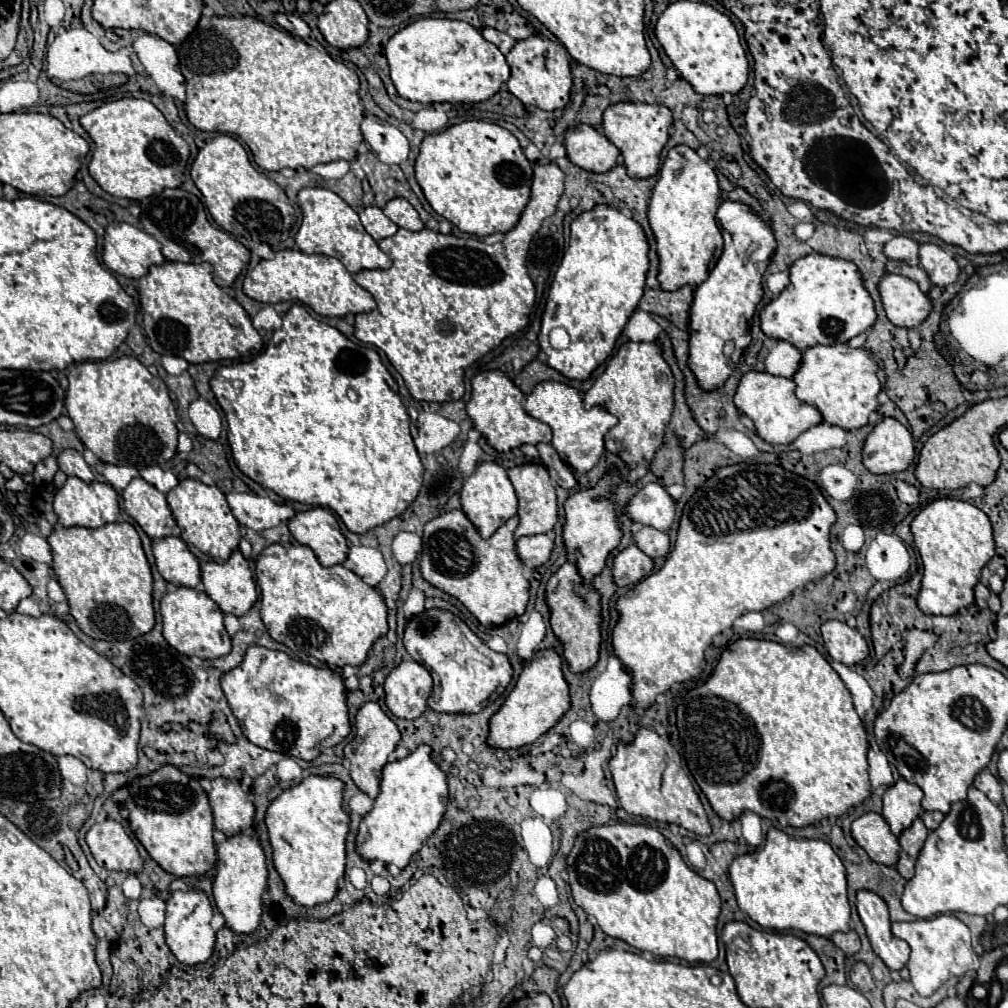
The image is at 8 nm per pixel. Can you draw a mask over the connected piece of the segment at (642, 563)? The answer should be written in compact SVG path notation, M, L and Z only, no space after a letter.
M636 545L626 547L614 557L614 581L618 587L638 583L654 569L654 559L642 553Z

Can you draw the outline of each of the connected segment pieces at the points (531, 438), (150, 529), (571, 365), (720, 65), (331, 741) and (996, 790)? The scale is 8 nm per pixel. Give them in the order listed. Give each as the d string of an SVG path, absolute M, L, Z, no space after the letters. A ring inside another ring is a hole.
M484 371L472 379L472 397L466 405L466 411L474 421L474 427L488 439L494 449L506 453L524 443L536 445L542 441L552 441L552 429L546 423L530 417L522 407L522 399L524 393L502 371Z
M142 477L130 481L122 491L124 511L144 529L150 539L160 539L172 535L176 521L166 503L166 495L154 485L146 483Z
M596 205L572 221L568 251L550 285L538 337L552 369L570 379L588 379L608 359L618 335L642 299L650 267L648 251L650 245L642 225L610 205ZM554 327L568 331L570 347L558 351L548 343L548 333Z
M698 1L670 3L658 17L654 33L672 63L678 67L680 77L684 77L696 93L738 93L746 85L748 63L740 43L740 35L732 19L716 7Z
M250 645L242 663L222 675L222 691L230 703L234 717L240 721L246 739L262 749L278 751L304 761L316 759L324 749L338 745L350 733L350 715L346 705L346 685L340 669L320 667L296 661L282 651L272 651L260 645Z
M982 771L974 779L974 787L980 789L992 803L1000 803L1002 801L1002 785L990 771Z

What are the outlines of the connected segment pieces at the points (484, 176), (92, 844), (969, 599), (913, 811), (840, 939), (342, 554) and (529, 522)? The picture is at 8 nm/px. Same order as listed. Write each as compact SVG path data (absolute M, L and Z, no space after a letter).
M464 121L424 137L416 159L416 181L440 217L448 219L464 233L486 237L492 233L506 233L518 223L520 213L530 199L532 163L526 159L518 139L508 129L488 121Z
M104 819L102 823L96 823L88 831L86 843L98 865L106 869L128 873L138 873L142 869L142 859L138 855L136 843L114 819Z
M936 499L912 521L914 543L924 563L918 607L928 615L954 615L974 603L974 587L982 567L994 557L992 525L984 511L960 499Z
M900 779L896 781L892 787L888 787L888 791L884 793L882 801L884 801L884 809L882 809L882 817L886 819L886 823L890 825L892 833L896 837L902 835L902 831L906 831L920 815L920 801L922 801L922 791L920 787Z
M848 931L848 933L836 933L830 937L834 941L834 945L838 945L846 955L854 955L860 949L860 939L856 931Z
M314 507L296 513L290 519L290 533L298 543L310 547L324 567L342 565L346 561L348 541L330 509Z
M518 465L508 469L510 481L516 489L520 507L518 507L518 515L520 515L520 525L516 529L516 537L522 535L536 535L536 533L548 533L554 529L556 521L558 521L558 503L556 503L556 489L550 481L550 475L546 471L544 465Z

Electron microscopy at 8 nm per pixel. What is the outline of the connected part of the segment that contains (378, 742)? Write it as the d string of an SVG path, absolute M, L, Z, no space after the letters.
M374 701L364 703L356 715L356 737L350 743L352 753L348 755L350 759L350 773L354 783L372 799L378 797L380 793L380 779L382 779L382 767L388 763L390 753L396 749L400 741L400 731L396 727L396 723L382 711L382 707Z

